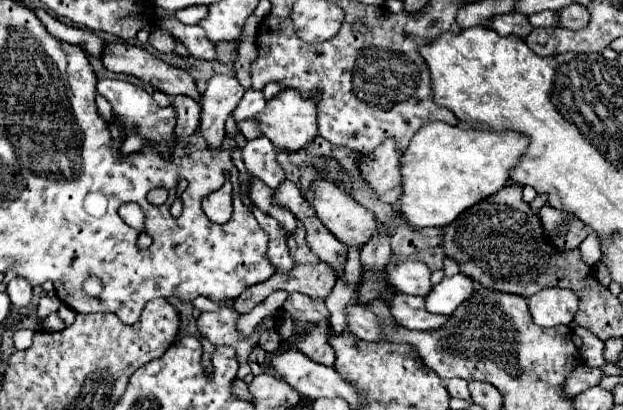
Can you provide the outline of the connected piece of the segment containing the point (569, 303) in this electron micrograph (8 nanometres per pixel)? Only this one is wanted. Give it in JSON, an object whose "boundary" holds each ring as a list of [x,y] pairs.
{"boundary":[[[544,289],[528,299],[532,319],[540,327],[570,325],[578,313],[580,299],[568,289]]]}

